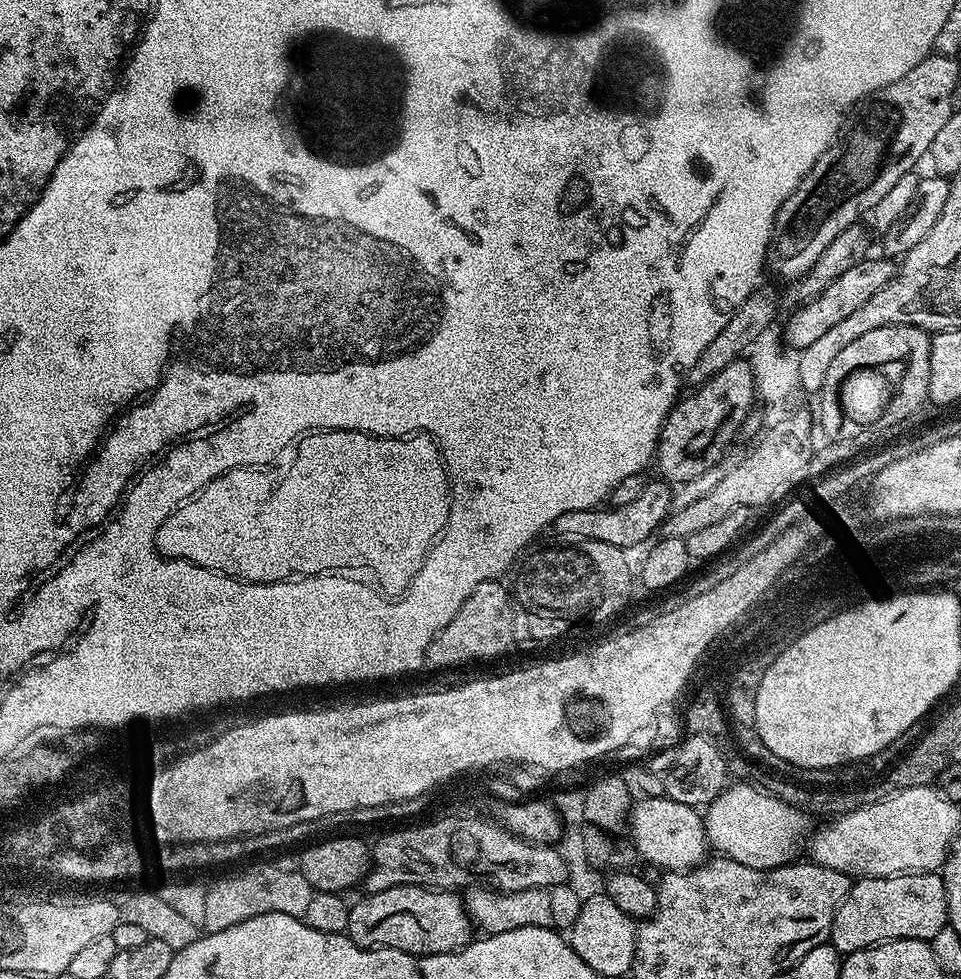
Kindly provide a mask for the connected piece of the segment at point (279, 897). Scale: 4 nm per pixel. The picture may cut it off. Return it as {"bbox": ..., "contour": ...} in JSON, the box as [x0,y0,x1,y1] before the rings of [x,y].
{"bbox":[202,862,314,933],"contour":[[[276,862],[253,864],[256,865],[245,872],[224,876],[207,885],[206,918],[202,925],[205,933],[230,930],[230,926],[238,926],[238,922],[246,922],[246,918],[254,918],[258,914],[281,912],[301,918],[306,914],[306,906],[310,906],[314,890],[299,870],[292,869],[291,872],[288,868],[279,868]]]}

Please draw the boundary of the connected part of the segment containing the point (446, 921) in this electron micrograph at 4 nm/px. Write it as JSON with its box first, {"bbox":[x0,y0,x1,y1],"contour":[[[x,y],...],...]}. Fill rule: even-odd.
{"bbox":[346,884,474,956],"contour":[[[403,884],[390,890],[374,892],[349,907],[350,922],[346,933],[359,948],[397,948],[415,956],[437,956],[443,952],[455,952],[474,939],[472,917],[464,906],[463,899],[455,891],[421,888],[419,884]]]}

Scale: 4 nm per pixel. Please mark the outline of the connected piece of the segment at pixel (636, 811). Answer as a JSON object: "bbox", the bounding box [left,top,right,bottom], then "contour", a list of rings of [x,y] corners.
{"bbox":[630,796,710,872],"contour":[[[667,796],[635,801],[630,813],[630,839],[636,845],[641,861],[649,860],[657,864],[660,870],[686,872],[705,859],[710,845],[708,835],[704,833],[704,821],[701,813],[682,802],[674,802]]]}

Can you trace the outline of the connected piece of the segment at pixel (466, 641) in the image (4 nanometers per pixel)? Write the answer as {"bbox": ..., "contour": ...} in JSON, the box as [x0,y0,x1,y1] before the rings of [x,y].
{"bbox":[426,579,518,668],"contour":[[[499,579],[482,582],[474,594],[462,602],[462,610],[446,622],[446,626],[430,642],[426,657],[436,668],[456,668],[459,664],[472,664],[475,660],[492,660],[512,644],[512,635],[518,632],[518,617],[512,603],[512,593],[507,583]]]}

